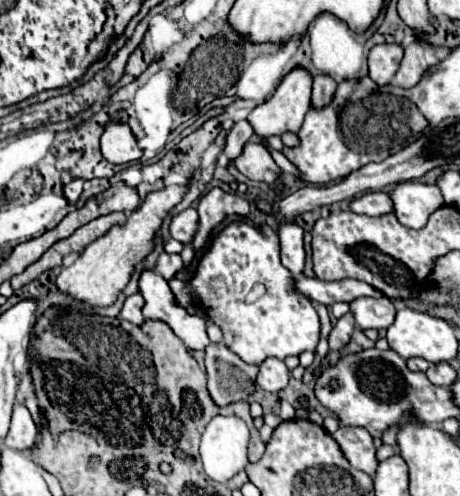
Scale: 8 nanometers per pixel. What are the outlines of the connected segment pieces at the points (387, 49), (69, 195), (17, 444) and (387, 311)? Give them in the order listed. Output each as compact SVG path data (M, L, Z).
M392 43L392 45L376 45L376 47L372 47L370 55L368 55L370 79L380 87L392 83L400 61L402 61L402 47L400 45Z
M72 179L68 185L64 185L64 197L70 201L70 203L76 203L82 195L82 179Z
M16 403L12 411L12 423L10 423L10 431L6 437L6 445L18 451L24 451L24 449L34 447L34 437L36 437L36 425L26 405Z
M360 297L350 303L356 325L362 329L388 329L394 323L396 307L388 297Z

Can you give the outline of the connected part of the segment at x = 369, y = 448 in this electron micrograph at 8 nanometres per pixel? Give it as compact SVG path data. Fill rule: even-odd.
M340 427L336 433L332 433L332 437L338 441L338 445L342 447L344 455L352 467L374 477L376 467L378 467L378 459L376 459L374 441L366 429L362 429L362 427Z

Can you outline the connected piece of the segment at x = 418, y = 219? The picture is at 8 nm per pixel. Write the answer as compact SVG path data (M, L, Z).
M420 181L400 183L394 187L392 201L398 221L412 229L422 229L428 217L444 205L438 185L426 185Z

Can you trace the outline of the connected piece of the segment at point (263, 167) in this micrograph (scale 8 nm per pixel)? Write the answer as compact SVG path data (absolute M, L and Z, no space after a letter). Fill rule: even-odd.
M254 141L246 143L242 155L234 161L234 165L242 175L246 175L252 181L276 185L278 189L282 187L280 167L274 163L274 159L264 143L254 143Z

